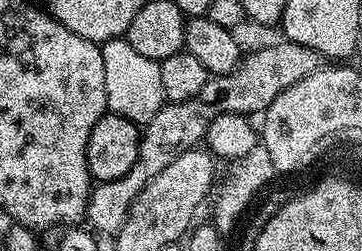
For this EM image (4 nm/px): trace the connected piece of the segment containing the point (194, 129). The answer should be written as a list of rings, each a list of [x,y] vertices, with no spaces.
[[[288,40],[280,41],[274,46],[265,46],[254,54],[246,53],[240,64],[231,72],[212,75],[209,82],[203,84],[203,92],[199,92],[199,96],[186,102],[166,101],[161,110],[155,112],[155,116],[151,116],[149,122],[144,123],[139,156],[135,164],[131,164],[131,169],[124,176],[119,176],[119,180],[96,183],[89,191],[85,218],[98,235],[116,235],[117,230],[127,220],[131,204],[137,199],[139,192],[143,192],[148,182],[159,176],[159,172],[163,172],[167,164],[179,160],[183,152],[200,147],[205,141],[207,128],[211,126],[211,120],[215,120],[215,116],[260,115],[269,107],[271,100],[279,96],[279,92],[291,88],[291,84],[299,84],[303,76],[322,69],[323,59],[319,52],[311,48],[303,48]]]

